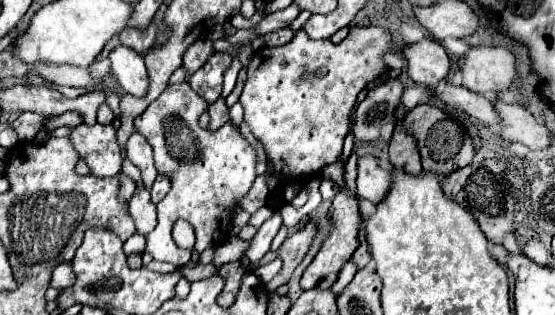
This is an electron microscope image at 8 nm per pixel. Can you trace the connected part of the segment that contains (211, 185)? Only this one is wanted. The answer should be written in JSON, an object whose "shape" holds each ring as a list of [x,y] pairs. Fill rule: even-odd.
{"shape":[[[179,83],[169,85],[151,103],[151,113],[143,113],[135,119],[135,129],[153,147],[157,171],[171,177],[171,191],[157,203],[159,223],[147,235],[147,253],[151,253],[155,261],[167,261],[175,267],[183,267],[191,259],[191,251],[175,245],[171,237],[173,223],[185,219],[193,225],[197,253],[217,247],[217,243],[229,235],[237,199],[243,197],[255,181],[255,149],[233,123],[225,123],[215,133],[201,129],[197,121],[203,111],[207,111],[207,103],[189,87],[189,83]]]}

